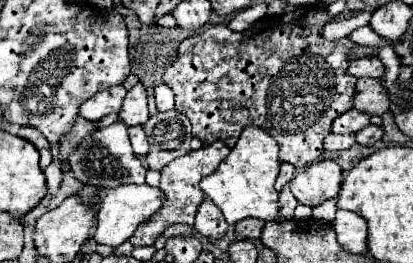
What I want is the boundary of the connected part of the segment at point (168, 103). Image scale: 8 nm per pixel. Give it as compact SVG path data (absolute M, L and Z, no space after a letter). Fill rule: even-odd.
M167 84L155 86L155 102L157 102L157 110L159 112L165 112L165 110L173 108L175 96L173 96L173 92L171 92L171 88Z

